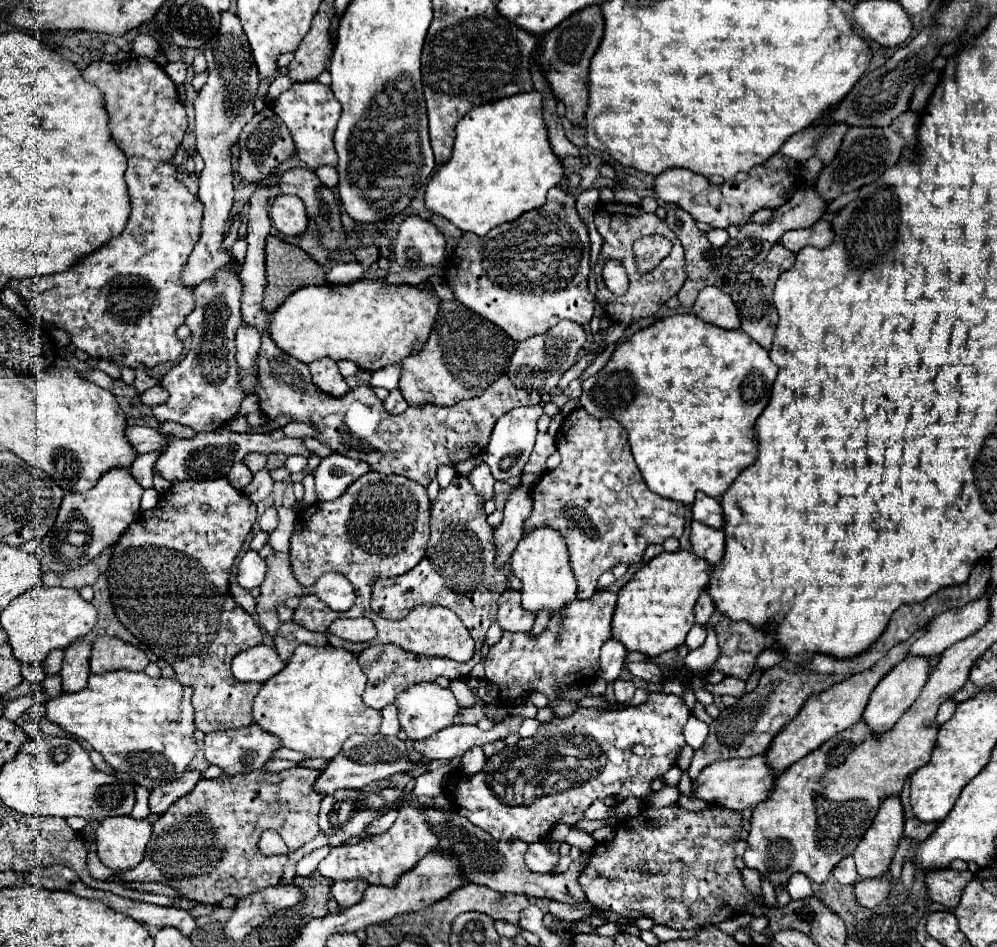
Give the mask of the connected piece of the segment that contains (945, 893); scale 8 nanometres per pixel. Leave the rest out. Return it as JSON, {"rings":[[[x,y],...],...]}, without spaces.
{"rings":[[[944,869],[944,871],[930,871],[924,875],[926,889],[932,901],[954,909],[960,903],[962,889],[974,875],[970,871],[954,871],[954,869]]]}

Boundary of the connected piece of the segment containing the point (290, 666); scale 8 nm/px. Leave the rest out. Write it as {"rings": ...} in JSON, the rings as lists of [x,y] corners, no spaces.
{"rings":[[[300,645],[280,675],[268,679],[254,699],[254,721],[282,739],[284,747],[304,751],[308,757],[332,759],[344,741],[354,735],[378,733],[382,713],[362,703],[366,675],[356,657],[342,647]]]}

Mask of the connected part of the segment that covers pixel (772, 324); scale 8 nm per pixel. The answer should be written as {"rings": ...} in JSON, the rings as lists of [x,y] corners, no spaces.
{"rings":[[[776,243],[766,261],[762,261],[760,265],[756,265],[752,271],[744,271],[744,273],[738,273],[738,279],[736,279],[736,287],[732,291],[732,301],[734,305],[738,307],[738,313],[740,313],[740,321],[742,321],[742,331],[748,333],[754,341],[758,341],[764,349],[770,349],[772,345],[772,339],[774,339],[774,331],[776,331],[776,323],[778,323],[778,311],[772,303],[772,291],[774,291],[774,283],[776,279],[792,269],[792,263],[796,261],[796,253],[788,251],[782,243]]]}

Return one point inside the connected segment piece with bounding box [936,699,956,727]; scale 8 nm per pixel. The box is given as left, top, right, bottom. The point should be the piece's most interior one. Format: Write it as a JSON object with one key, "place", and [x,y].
{"place":[945,712]}

